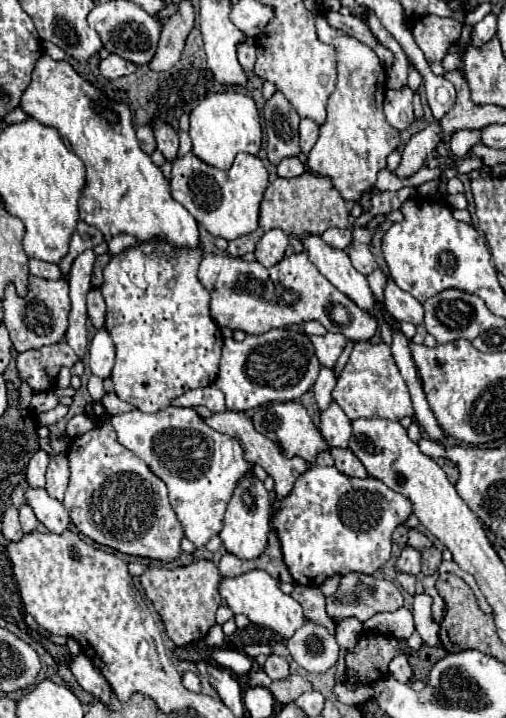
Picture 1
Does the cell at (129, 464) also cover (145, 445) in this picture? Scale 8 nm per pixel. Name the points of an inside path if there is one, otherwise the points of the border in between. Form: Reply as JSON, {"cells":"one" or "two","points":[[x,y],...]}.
{"cells":"two","points":[[108,421],[114,426],[118,441],[126,449],[130,449],[132,453],[135,453],[142,459],[150,468],[150,471],[166,483],[169,502]]}

